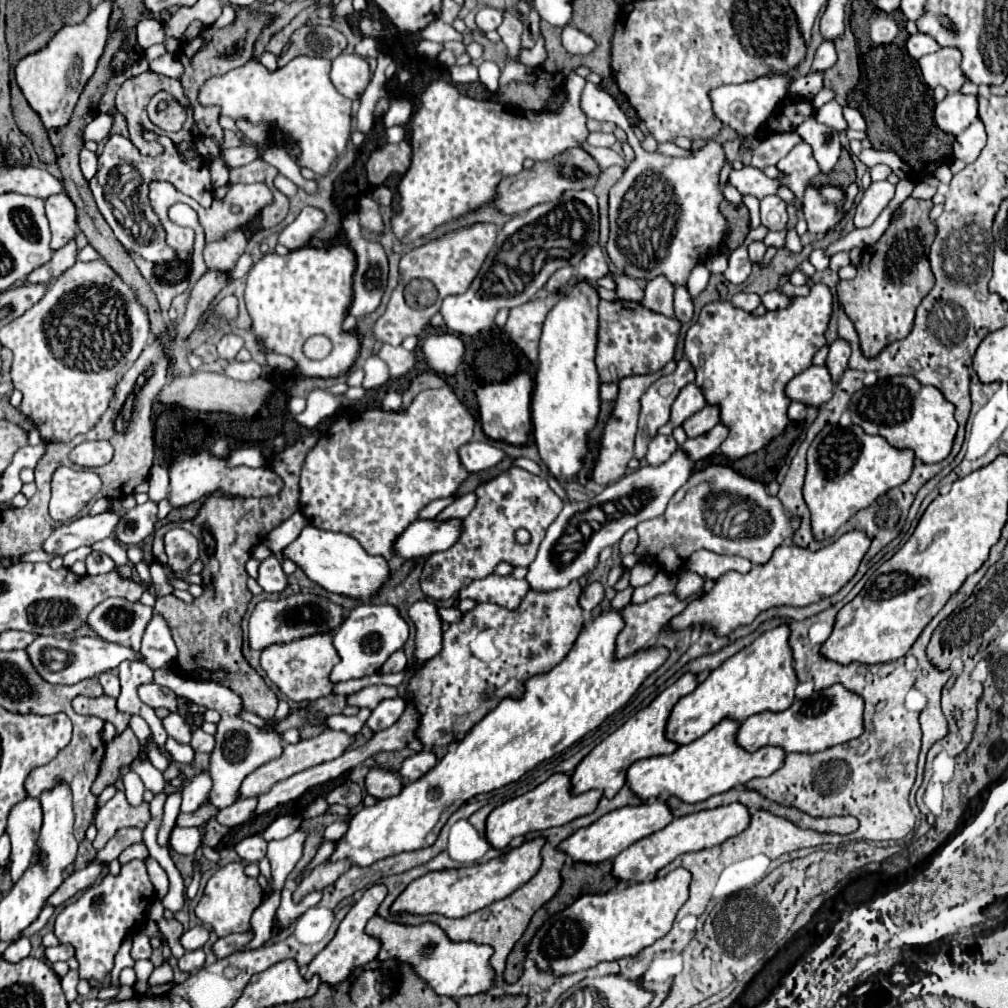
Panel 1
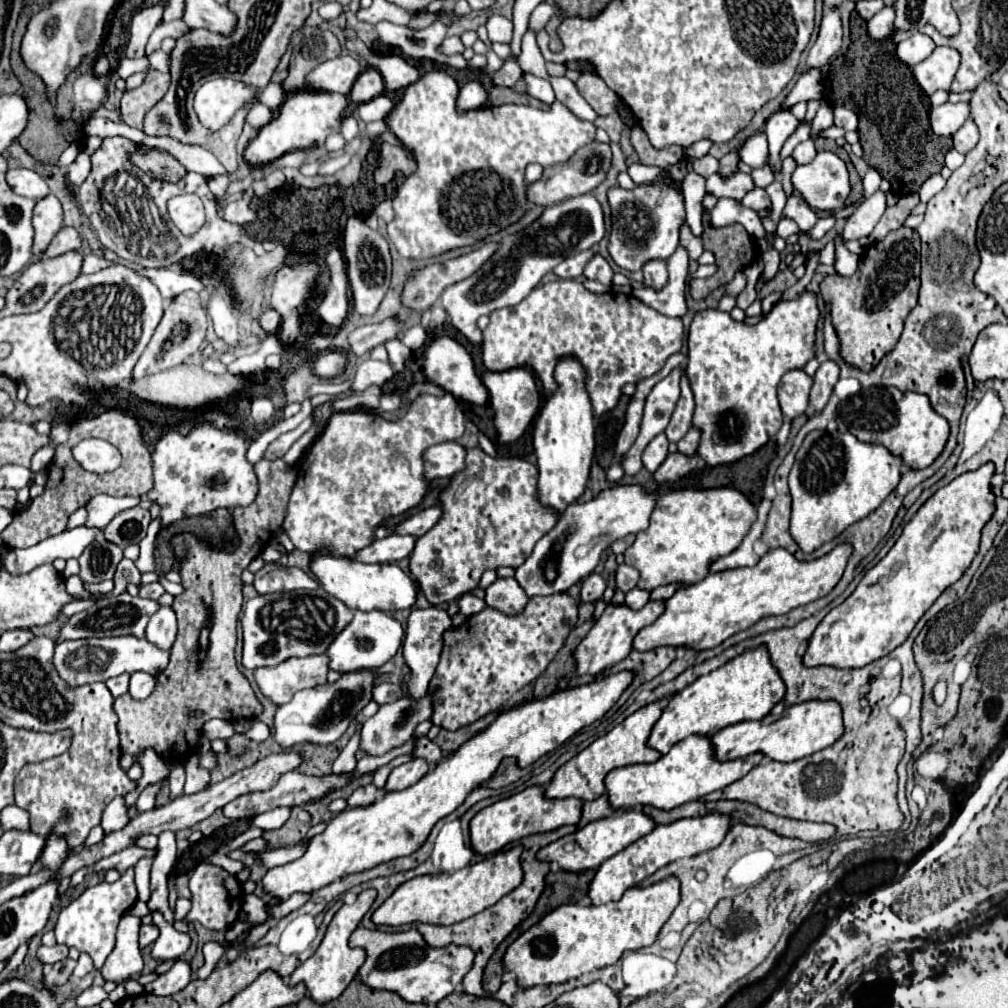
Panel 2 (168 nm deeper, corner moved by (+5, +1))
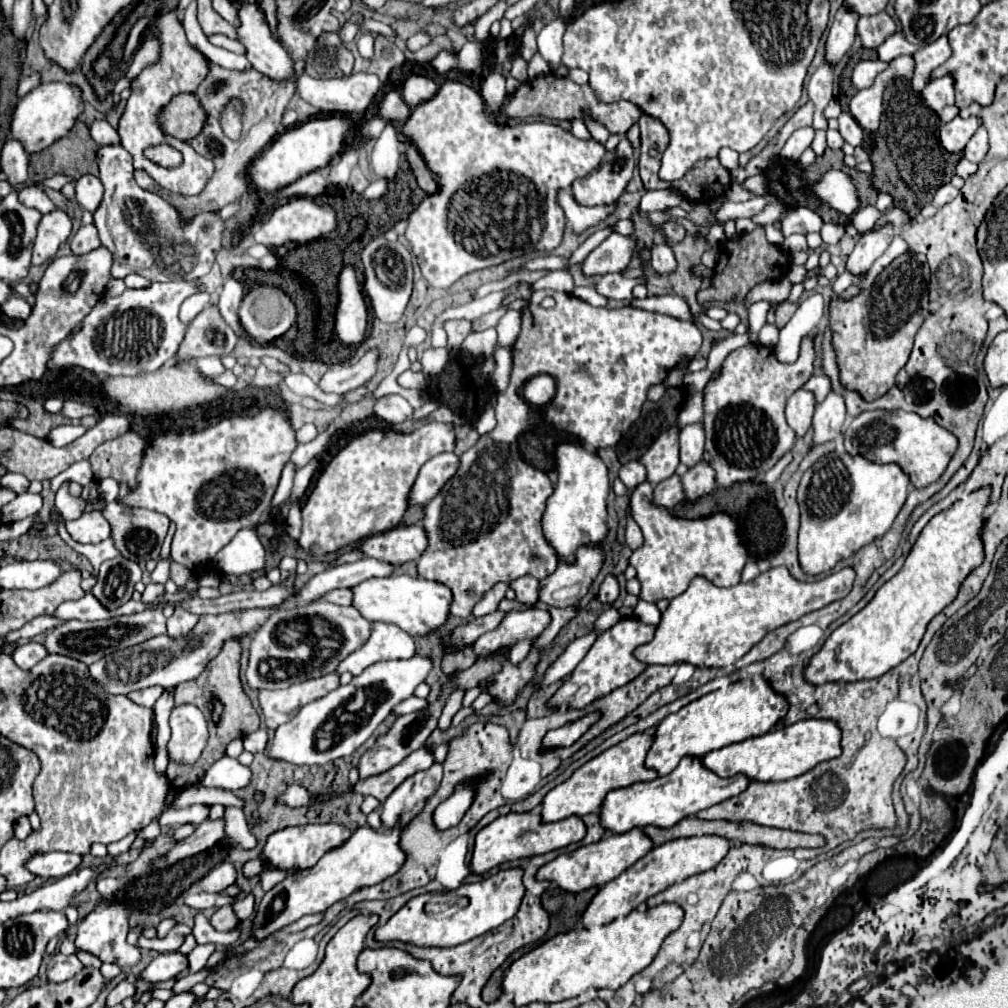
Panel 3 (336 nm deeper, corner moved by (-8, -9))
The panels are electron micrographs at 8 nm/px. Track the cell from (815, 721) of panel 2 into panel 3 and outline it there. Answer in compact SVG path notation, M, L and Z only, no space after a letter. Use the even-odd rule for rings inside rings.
M804 719L794 725L768 731L760 737L750 737L740 743L726 745L722 749L710 751L702 757L702 765L710 771L714 771L720 777L732 777L742 773L744 777L752 781L786 781L792 777L798 777L810 769L814 769L818 763L834 759L842 753L840 749L840 729L834 721L828 719Z

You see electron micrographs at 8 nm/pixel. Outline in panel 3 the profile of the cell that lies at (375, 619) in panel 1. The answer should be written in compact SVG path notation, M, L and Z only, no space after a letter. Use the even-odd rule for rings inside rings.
M372 623L370 639L350 653L340 665L338 671L350 671L352 675L360 675L368 665L376 661L390 659L408 659L414 655L414 637L402 631L396 625L388 623Z

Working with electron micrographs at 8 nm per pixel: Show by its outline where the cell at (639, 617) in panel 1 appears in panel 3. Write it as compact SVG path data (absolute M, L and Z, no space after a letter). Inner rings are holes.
M636 617L620 619L606 633L598 635L598 639L594 641L594 645L590 647L590 651L586 653L586 657L576 665L576 669L572 671L572 675L546 701L546 707L558 709L558 707L566 705L568 709L584 709L592 701L596 701L600 697L606 697L614 689L618 689L618 687L630 683L632 679L636 679L646 669L646 665L640 663L632 653L634 653L634 649L638 645L648 643L654 637L654 631L656 631L654 625L646 625L646 623L638 621Z

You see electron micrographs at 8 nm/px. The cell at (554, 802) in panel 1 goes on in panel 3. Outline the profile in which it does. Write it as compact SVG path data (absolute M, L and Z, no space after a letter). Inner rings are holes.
M508 813L500 815L496 821L486 825L482 831L478 831L476 841L474 841L474 851L470 859L470 871L474 875L484 875L490 869L498 867L500 863L506 861L516 861L522 857L534 857L534 855L544 855L554 849L568 847L572 843L582 841L586 835L586 825L582 823L580 817L568 817L556 823L542 823L540 815L536 813Z

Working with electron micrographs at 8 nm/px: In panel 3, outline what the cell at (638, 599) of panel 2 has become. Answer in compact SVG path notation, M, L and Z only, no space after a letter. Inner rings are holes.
M638 601L638 605L634 607L634 617L638 617L642 623L648 623L648 625L658 625L660 623L660 611L654 603L648 603L648 601Z

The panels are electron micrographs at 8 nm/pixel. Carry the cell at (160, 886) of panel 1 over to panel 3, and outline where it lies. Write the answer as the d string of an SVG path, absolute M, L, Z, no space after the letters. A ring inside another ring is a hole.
M178 951L162 953L140 973L140 979L148 981L148 983L168 981L168 979L176 977L180 971L184 971L186 967L188 967L188 959L184 955L180 955Z

